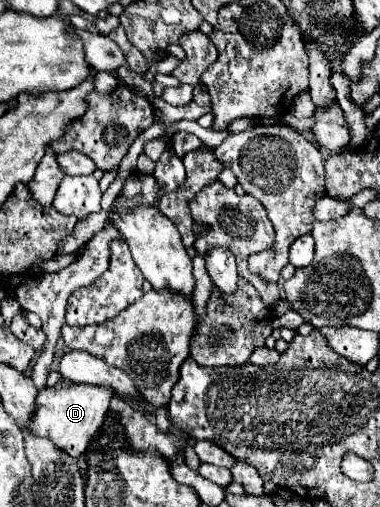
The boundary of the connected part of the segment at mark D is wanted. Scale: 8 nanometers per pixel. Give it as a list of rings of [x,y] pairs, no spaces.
[[[63,384],[59,388],[43,388],[37,396],[37,410],[31,418],[31,432],[37,436],[51,438],[57,448],[63,448],[69,456],[79,458],[89,440],[95,436],[105,420],[113,388],[93,384]]]

